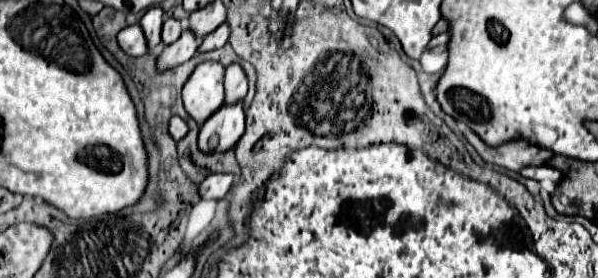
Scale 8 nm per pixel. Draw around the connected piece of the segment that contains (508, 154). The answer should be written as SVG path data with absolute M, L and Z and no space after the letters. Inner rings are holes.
M473 131L465 133L467 141L477 149L477 153L487 161L487 163L495 163L499 167L505 167L509 171L521 171L525 167L539 167L539 165L547 165L553 159L553 153L547 149L541 149L537 145L529 145L527 141L511 141L507 145L499 145L499 147L489 147L487 143L483 143L483 139L479 135L475 135Z

